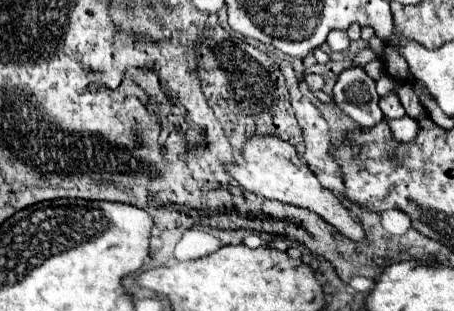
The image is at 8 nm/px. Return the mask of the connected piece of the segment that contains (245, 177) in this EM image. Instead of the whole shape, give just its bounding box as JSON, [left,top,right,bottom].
[224,136,364,242]

